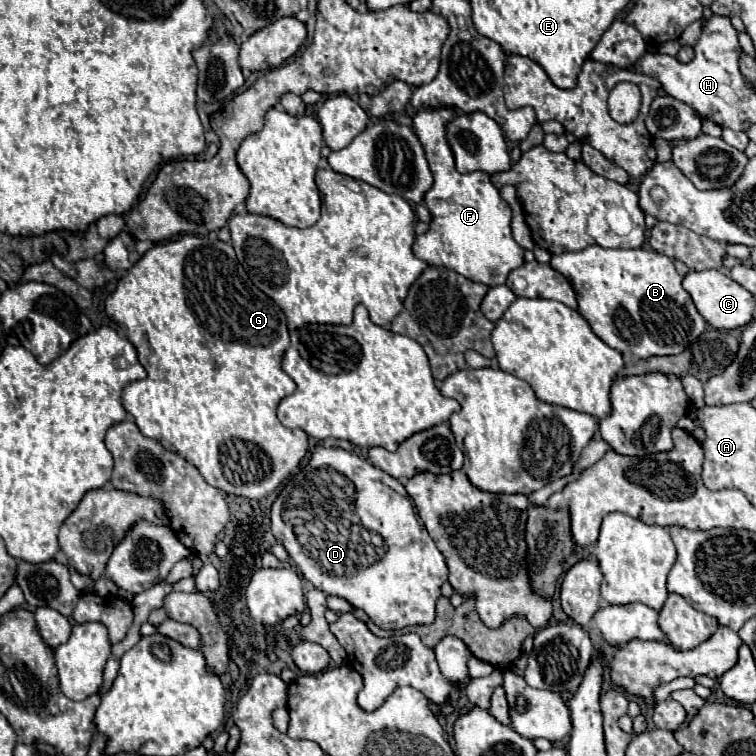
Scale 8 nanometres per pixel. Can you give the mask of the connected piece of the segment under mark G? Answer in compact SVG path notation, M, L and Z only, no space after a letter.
M183 235L177 241L169 241L169 243L159 243L153 245L117 283L117 289L111 297L107 297L105 301L105 311L107 315L125 331L121 331L135 347L139 353L139 361L147 371L147 379L143 381L135 381L129 383L123 389L121 401L123 407L133 415L139 431L145 437L157 439L165 449L175 451L177 455L181 455L183 459L187 459L191 465L197 467L197 471L203 475L203 479L217 487L223 489L229 495L241 495L247 499L263 499L269 493L273 493L301 463L301 459L307 453L309 447L309 437L303 429L287 429L281 425L281 421L277 419L275 411L277 405L283 397L291 395L295 391L295 381L281 369L281 361L283 355L289 347L289 333L287 333L287 319L285 313L281 311L279 305L275 305L267 295L263 295L247 277L245 269L237 263L235 259L235 251L229 243L223 243L219 239L209 239L209 237L201 237L201 235Z

